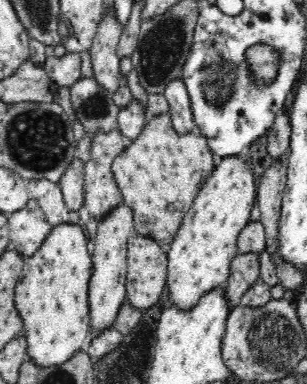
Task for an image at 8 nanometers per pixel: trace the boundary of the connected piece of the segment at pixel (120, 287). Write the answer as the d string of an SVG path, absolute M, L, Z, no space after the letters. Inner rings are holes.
M122 203L105 219L99 220L95 236L95 252L91 256L92 273L89 279L88 301L90 326L94 336L115 325L121 304L126 300L127 246L133 235L133 211Z

